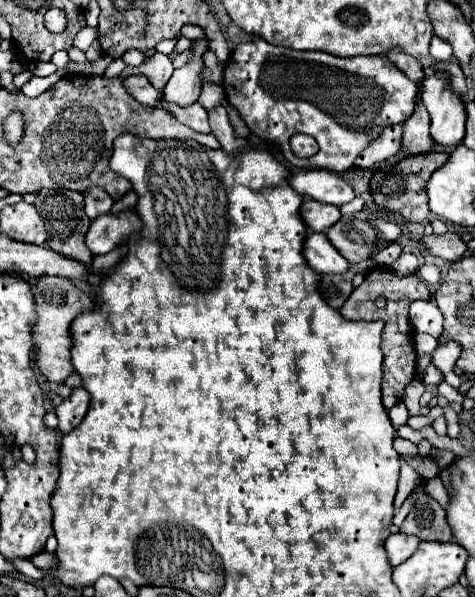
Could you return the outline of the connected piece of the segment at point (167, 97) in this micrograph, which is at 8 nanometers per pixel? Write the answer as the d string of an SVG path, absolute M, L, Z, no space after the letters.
M197 40L193 44L193 60L173 72L171 80L167 82L165 90L161 92L161 96L167 104L185 108L185 106L191 106L193 102L197 102L197 98L201 94L201 70L203 70L201 56L205 50L207 50L207 40Z

